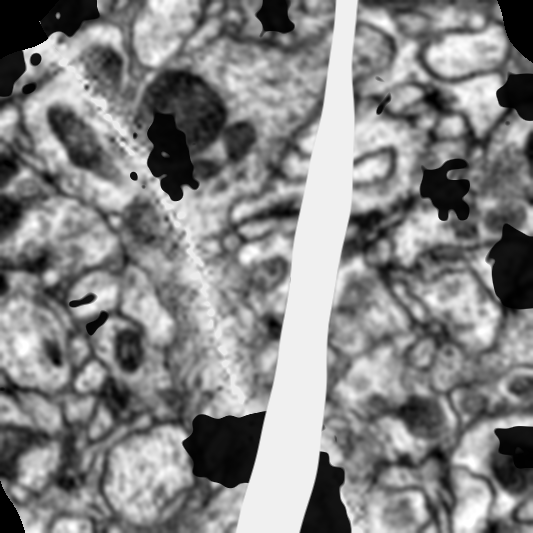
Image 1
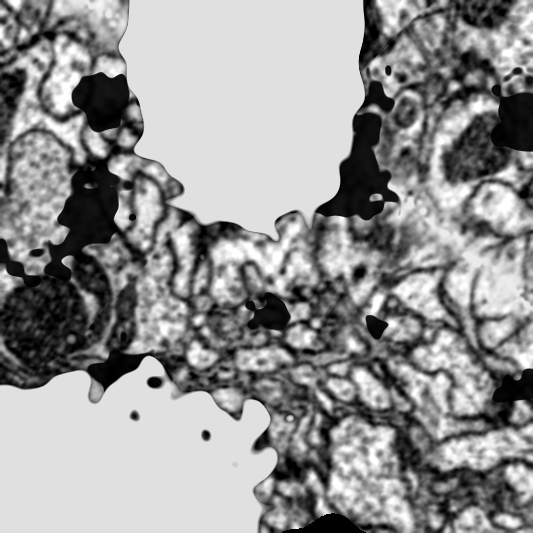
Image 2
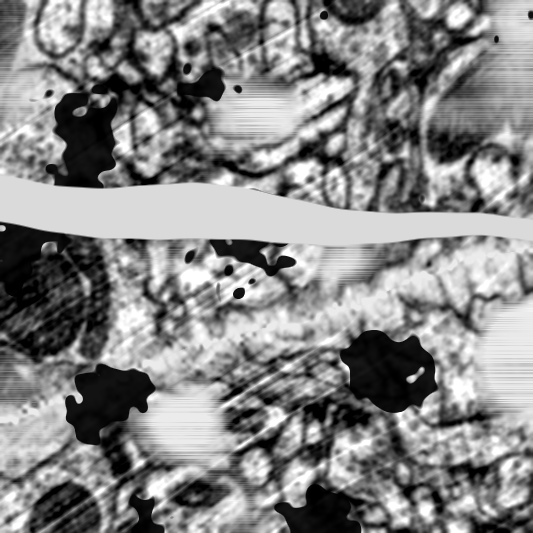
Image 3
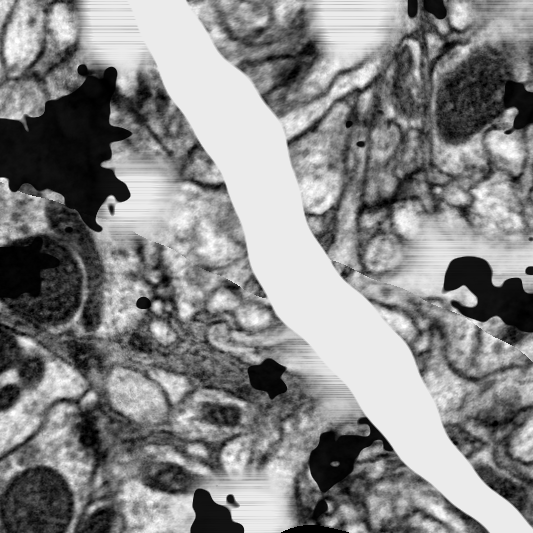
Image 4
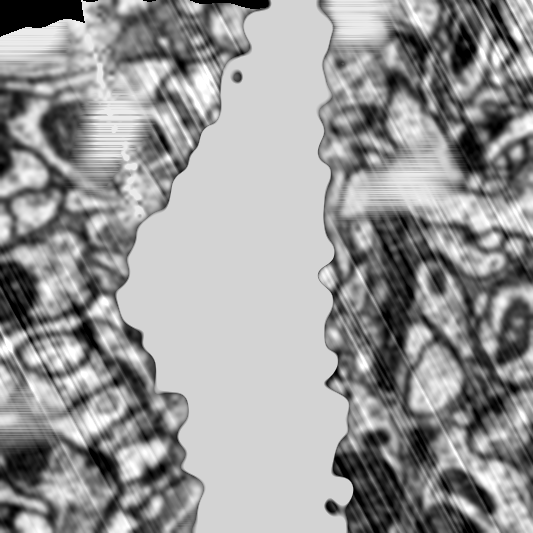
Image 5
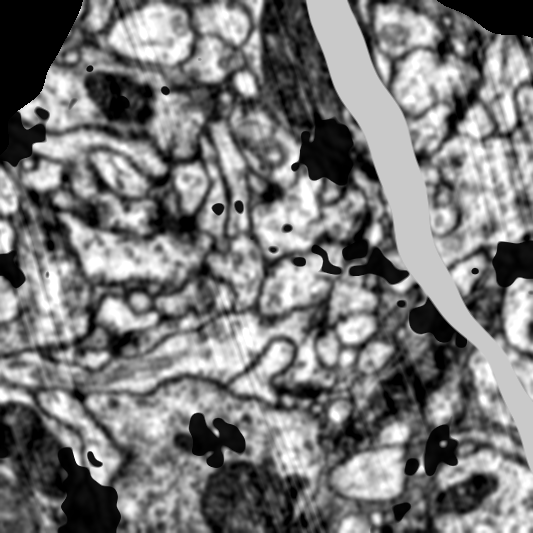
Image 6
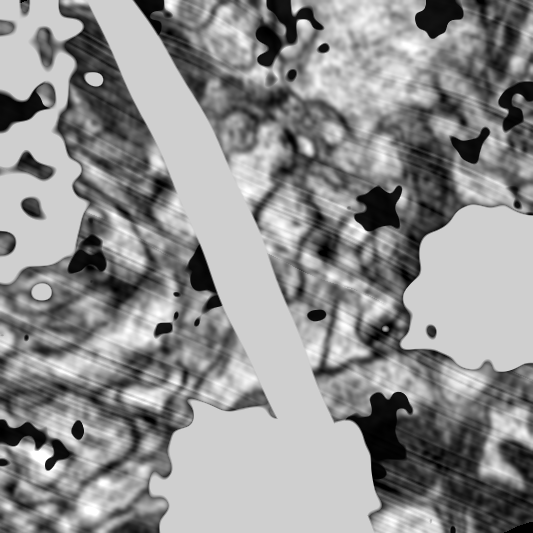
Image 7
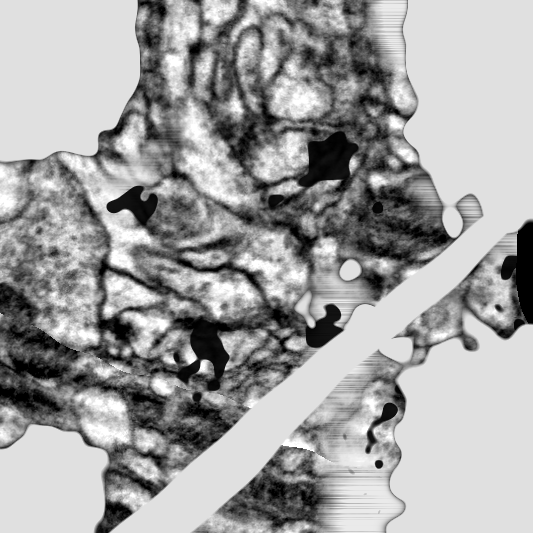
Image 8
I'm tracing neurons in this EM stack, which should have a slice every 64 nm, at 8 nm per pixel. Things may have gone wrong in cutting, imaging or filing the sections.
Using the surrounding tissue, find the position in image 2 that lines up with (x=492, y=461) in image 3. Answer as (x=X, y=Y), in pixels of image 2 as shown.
(x=498, y=466)

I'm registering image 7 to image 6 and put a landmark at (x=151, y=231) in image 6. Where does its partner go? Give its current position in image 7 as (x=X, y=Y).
(x=120, y=311)

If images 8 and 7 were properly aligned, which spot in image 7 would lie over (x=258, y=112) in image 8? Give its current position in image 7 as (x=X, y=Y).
(x=86, y=280)

